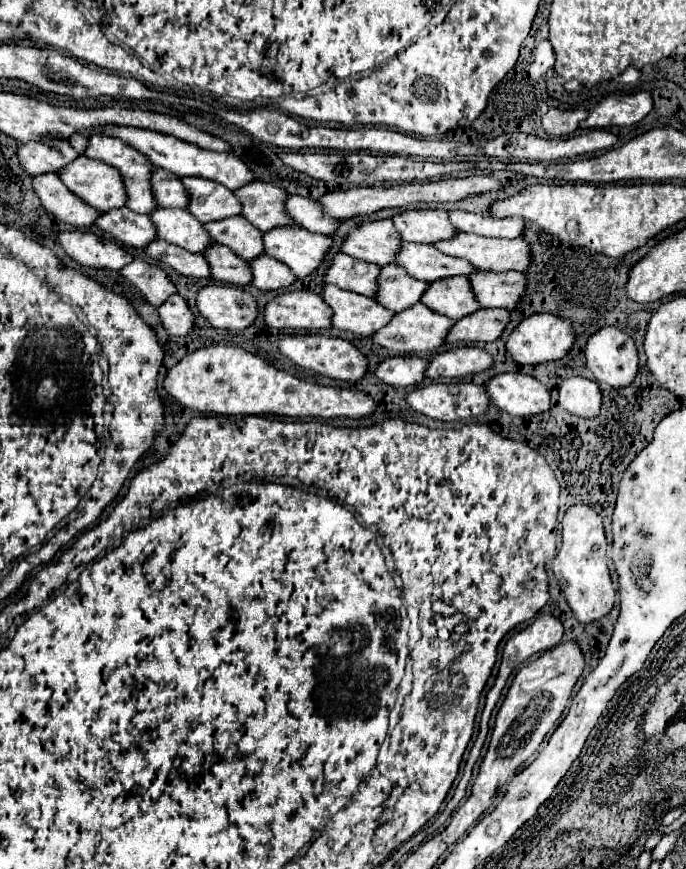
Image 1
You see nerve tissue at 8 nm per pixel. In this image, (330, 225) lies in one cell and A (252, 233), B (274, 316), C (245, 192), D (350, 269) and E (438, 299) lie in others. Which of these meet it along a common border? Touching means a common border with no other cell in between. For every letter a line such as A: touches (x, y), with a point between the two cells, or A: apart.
A: apart
B: apart
C: touches (285, 211)
D: apart
E: apart

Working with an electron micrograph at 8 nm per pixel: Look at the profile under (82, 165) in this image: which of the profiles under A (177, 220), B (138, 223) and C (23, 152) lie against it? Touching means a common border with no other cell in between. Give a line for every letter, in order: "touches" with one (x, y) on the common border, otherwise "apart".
A: apart
B: touches (113, 208)
C: touches (68, 162)

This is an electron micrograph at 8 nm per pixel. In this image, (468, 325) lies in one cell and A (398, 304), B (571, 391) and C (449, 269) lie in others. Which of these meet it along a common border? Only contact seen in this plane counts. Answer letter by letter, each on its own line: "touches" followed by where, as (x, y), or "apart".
A: apart
B: apart
C: apart

